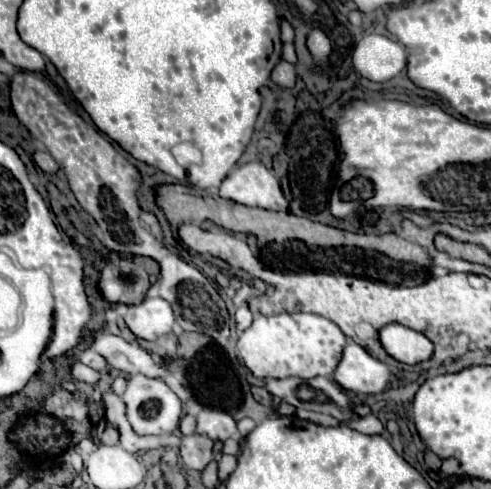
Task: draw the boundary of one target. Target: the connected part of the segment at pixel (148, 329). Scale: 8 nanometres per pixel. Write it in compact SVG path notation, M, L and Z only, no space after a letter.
M145 298L141 304L129 306L125 314L129 330L143 340L155 342L173 328L173 310L163 298Z

